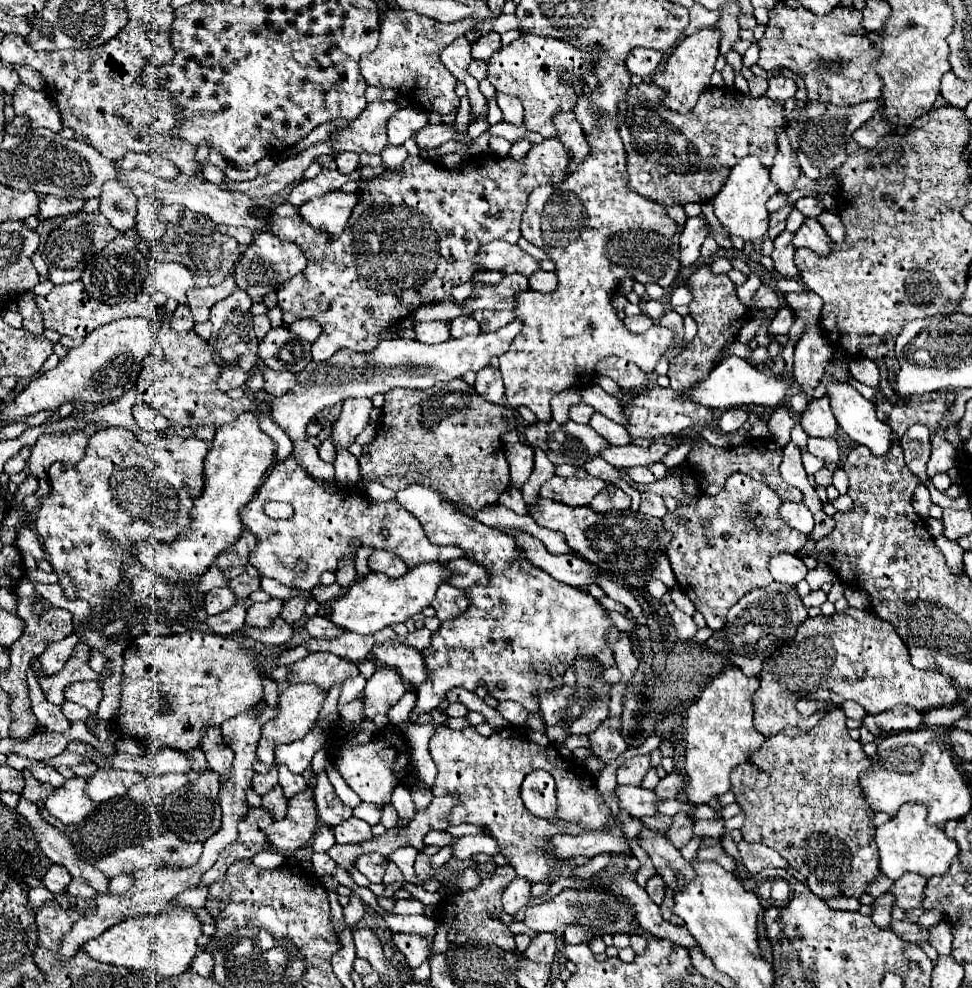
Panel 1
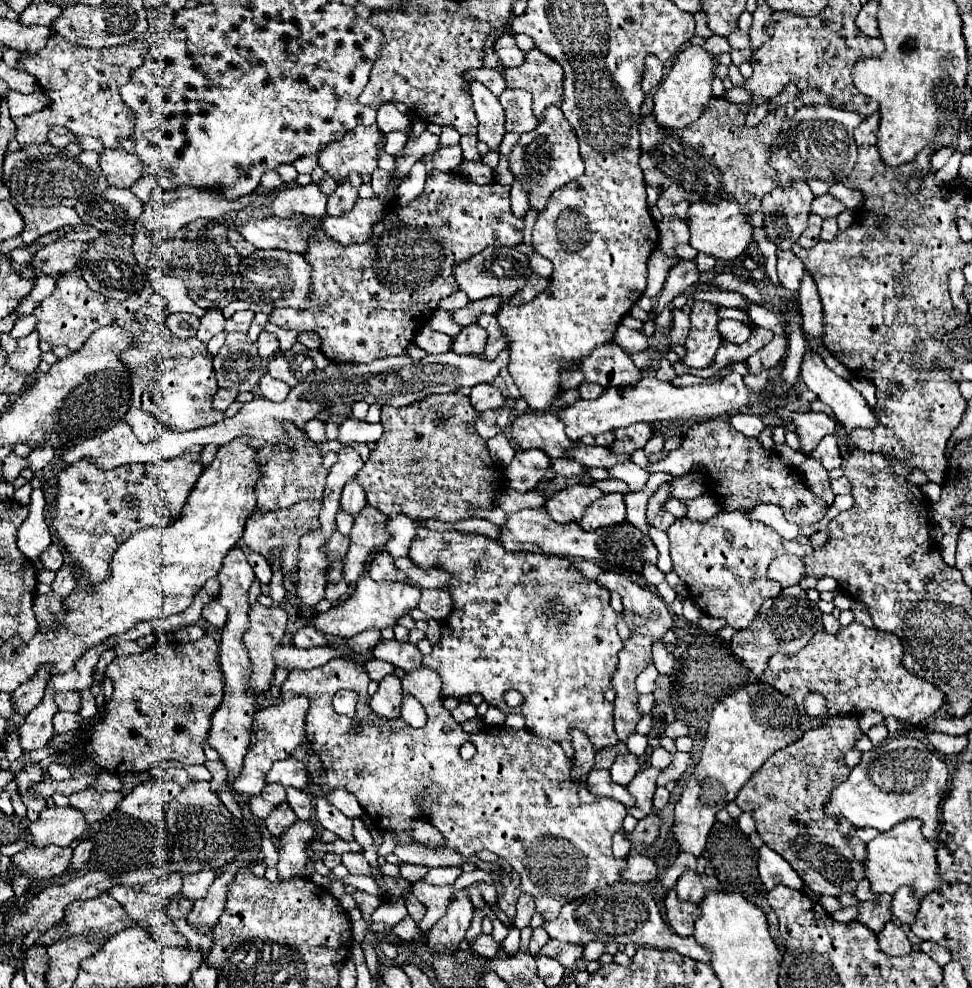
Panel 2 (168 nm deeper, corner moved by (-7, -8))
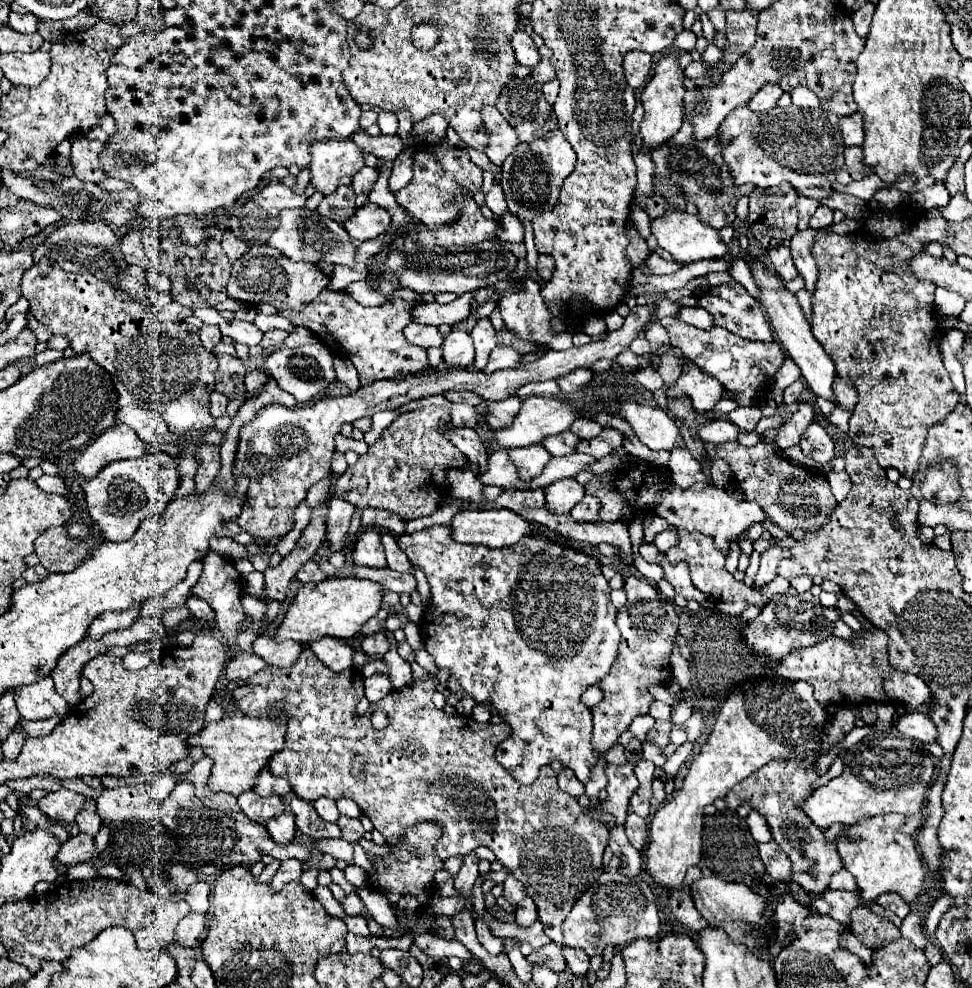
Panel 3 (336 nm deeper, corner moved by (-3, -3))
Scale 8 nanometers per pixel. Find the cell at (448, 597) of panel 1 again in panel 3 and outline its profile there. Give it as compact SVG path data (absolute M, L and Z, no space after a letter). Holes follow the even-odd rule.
M354 566L354 576L362 576L362 578L368 578L368 580L374 580L378 584L382 584L384 590L390 590L390 592L398 592L398 594L412 594L416 590L416 582L414 582L414 576L412 574L400 574L400 572L394 572L390 568L358 568Z

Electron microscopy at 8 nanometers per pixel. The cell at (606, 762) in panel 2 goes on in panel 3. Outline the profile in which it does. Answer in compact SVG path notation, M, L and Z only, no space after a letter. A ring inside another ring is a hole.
M622 744L612 746L612 748L604 754L604 758L606 758L606 762L610 762L610 764L622 764L622 762L627 762L625 748Z

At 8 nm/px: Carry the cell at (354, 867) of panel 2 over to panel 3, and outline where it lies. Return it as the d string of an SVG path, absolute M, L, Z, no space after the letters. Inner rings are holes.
M338 838L338 840L318 840L316 842L316 848L324 854L330 854L334 856L336 860L344 860L348 864L352 864L352 856L354 856L354 850L352 850L352 844Z

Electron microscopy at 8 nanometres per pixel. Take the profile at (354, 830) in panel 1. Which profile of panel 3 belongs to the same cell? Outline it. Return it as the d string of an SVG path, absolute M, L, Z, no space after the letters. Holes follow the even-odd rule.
M318 798L316 802L314 802L314 808L316 808L316 812L320 814L320 818L322 820L326 820L326 822L338 822L338 818L340 818L340 812L338 812L338 808L336 808L336 802L332 800L332 798Z

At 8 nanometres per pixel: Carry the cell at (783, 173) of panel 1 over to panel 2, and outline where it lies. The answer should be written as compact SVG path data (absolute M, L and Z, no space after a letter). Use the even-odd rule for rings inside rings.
M796 181L788 189L776 187L762 199L764 229L778 249L792 249L798 241L808 225L812 199L814 195L804 181Z

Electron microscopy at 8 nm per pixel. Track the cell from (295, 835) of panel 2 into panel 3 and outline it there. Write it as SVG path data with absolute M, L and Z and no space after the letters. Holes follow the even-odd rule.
M284 860L276 872L276 876L272 878L270 886L272 890L280 892L288 882L298 882L302 874L302 862L300 860Z

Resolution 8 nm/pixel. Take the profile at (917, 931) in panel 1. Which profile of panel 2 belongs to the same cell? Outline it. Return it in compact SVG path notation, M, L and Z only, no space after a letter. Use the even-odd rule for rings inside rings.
M888 921L876 937L878 937L880 949L888 955L906 955L908 951L912 951L912 943L904 935L904 931L898 925L894 925L892 921Z

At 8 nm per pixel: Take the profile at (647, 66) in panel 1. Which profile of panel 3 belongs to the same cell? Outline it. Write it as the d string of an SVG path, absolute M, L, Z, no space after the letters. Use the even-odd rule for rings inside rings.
M632 50L624 56L624 76L626 76L626 82L638 90L646 84L648 76L650 76L650 70L652 70L652 56L646 54L646 52L640 52L640 50Z

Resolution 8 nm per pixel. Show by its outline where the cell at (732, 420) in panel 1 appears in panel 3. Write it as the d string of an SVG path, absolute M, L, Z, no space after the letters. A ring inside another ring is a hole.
M746 406L746 408L736 408L734 412L728 414L730 422L740 428L740 432L752 432L756 422L762 418L758 406Z

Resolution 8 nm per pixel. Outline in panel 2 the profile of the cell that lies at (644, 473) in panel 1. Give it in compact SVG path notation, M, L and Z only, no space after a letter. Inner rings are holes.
M628 463L628 465L614 465L612 469L606 469L606 471L608 471L610 477L624 481L630 491L640 491L640 489L646 485L648 477L650 477L650 473L648 473L646 469L642 469L642 467L634 465L634 463Z

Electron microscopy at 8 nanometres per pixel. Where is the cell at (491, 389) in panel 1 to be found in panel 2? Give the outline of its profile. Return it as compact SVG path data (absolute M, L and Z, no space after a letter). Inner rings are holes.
M476 385L472 387L468 399L472 399L472 405L476 407L476 411L488 411L488 409L496 409L504 405L504 397L500 395L500 391L492 385Z

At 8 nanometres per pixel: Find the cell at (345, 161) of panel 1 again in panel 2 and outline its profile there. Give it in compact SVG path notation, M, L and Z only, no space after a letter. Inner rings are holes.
M352 173L352 175L350 175L342 185L338 185L338 189L330 195L326 213L328 213L328 215L334 215L334 217L348 213L348 211L354 207L356 199L358 199L358 189L360 189L360 185L362 185L360 175Z

